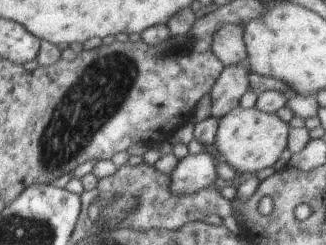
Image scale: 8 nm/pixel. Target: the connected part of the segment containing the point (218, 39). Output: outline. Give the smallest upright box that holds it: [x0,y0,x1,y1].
[211,24,246,67]

